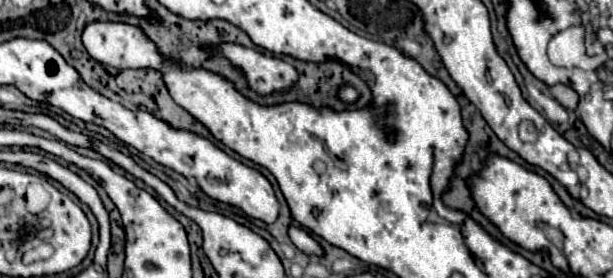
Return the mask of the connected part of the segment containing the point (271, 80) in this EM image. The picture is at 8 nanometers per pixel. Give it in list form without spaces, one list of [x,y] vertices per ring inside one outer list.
[[[223,43],[219,53],[227,57],[235,67],[243,69],[249,87],[259,95],[285,91],[297,81],[295,67],[279,57],[265,57],[237,43]]]

